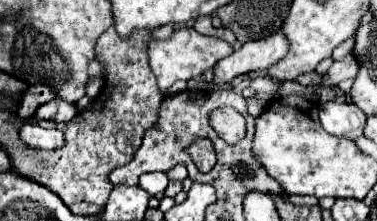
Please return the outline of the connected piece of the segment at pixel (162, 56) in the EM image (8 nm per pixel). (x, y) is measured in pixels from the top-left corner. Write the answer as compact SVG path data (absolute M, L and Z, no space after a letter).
M177 27L173 31L173 35L165 41L161 39L151 39L149 47L147 47L147 55L149 55L149 65L153 75L157 77L157 85L161 93L167 93L167 89L179 81L179 79L193 79L203 75L207 69L215 67L217 61L221 61L223 57L229 57L233 53L233 45L229 45L223 39L217 37L207 37L197 33L193 27Z

